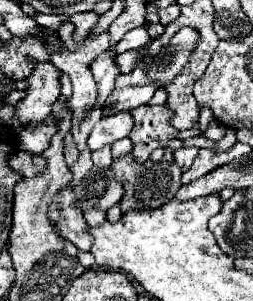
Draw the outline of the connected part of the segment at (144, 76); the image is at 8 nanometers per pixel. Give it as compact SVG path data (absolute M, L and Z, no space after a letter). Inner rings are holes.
M193 27L179 29L175 33L175 37L171 37L169 45L165 45L155 57L151 57L149 61L147 61L145 55L139 57L137 63L135 63L135 67L133 67L133 71L129 75L123 75L121 79L115 81L115 89L107 97L105 105L115 107L115 113L119 113L119 111L127 111L131 107L139 107L143 103L149 103L149 99L153 97L155 89L163 87L163 85L169 85L173 81L173 77L187 65L193 49L197 45L197 41L199 41L199 31L197 29L193 29ZM145 61L147 61L147 65L145 65Z

